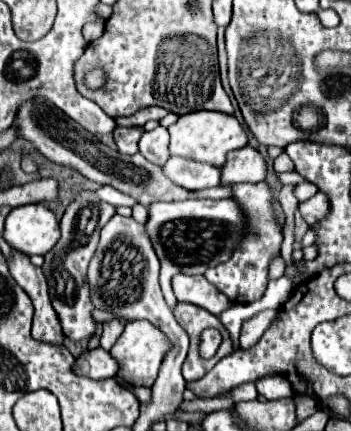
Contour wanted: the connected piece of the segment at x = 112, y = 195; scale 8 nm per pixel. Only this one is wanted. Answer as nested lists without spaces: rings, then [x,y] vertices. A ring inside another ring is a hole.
[[[100,187],[100,189],[96,189],[94,193],[100,195],[100,201],[106,201],[106,203],[110,203],[110,205],[114,205],[114,207],[118,207],[118,205],[128,205],[128,207],[132,207],[132,205],[136,203],[136,201],[132,201],[132,197],[120,193],[120,191],[112,189],[112,187]]]

